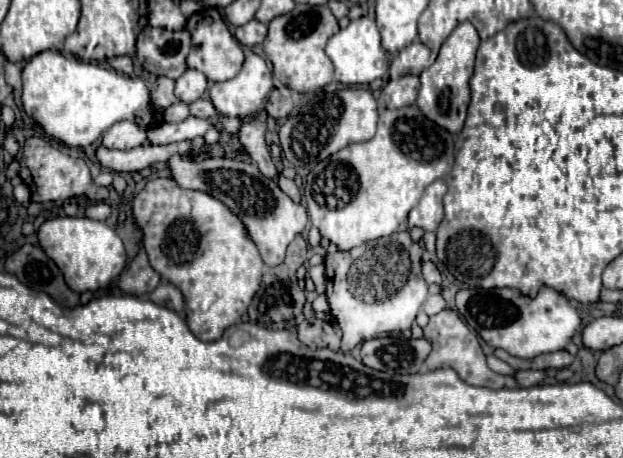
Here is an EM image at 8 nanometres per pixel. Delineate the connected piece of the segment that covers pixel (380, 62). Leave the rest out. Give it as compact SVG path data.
M370 18L352 20L348 28L334 34L326 44L326 54L334 62L334 80L342 84L370 84L376 78L382 78L388 70L388 58L380 44L380 32L376 22Z

